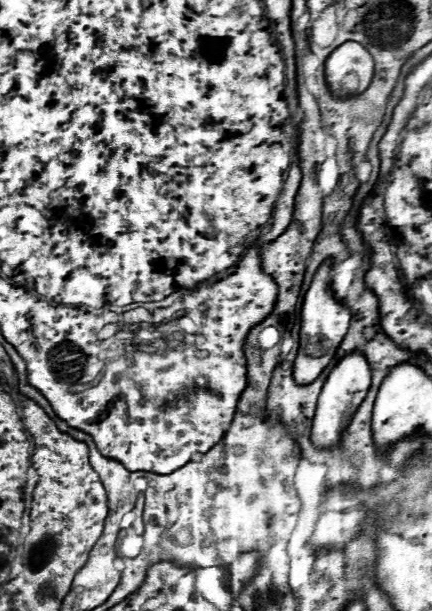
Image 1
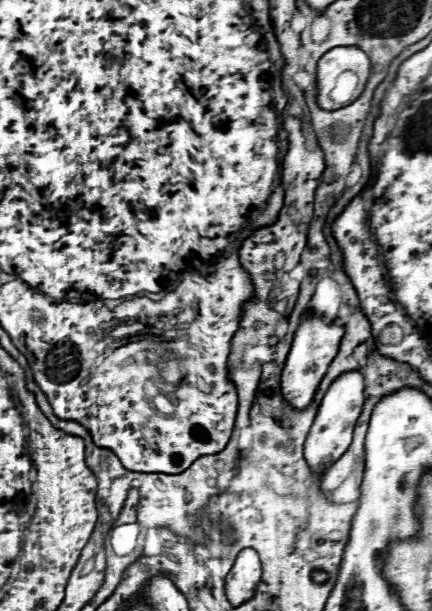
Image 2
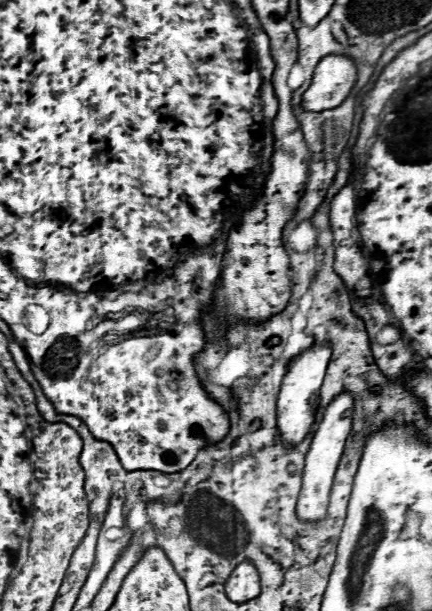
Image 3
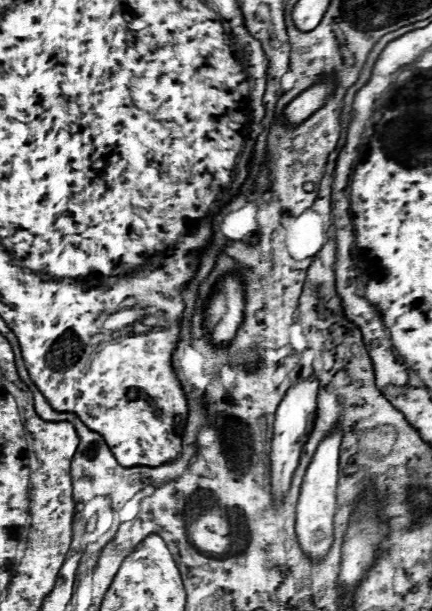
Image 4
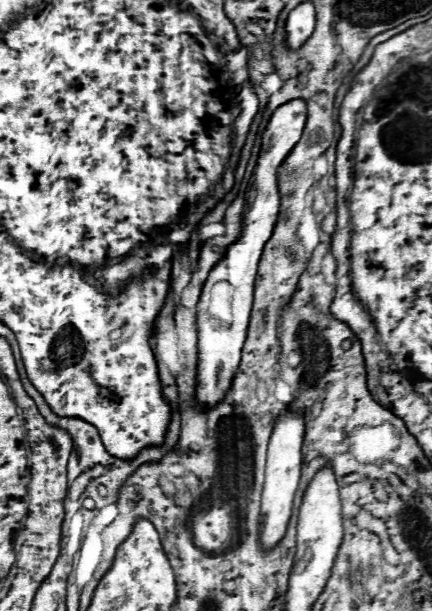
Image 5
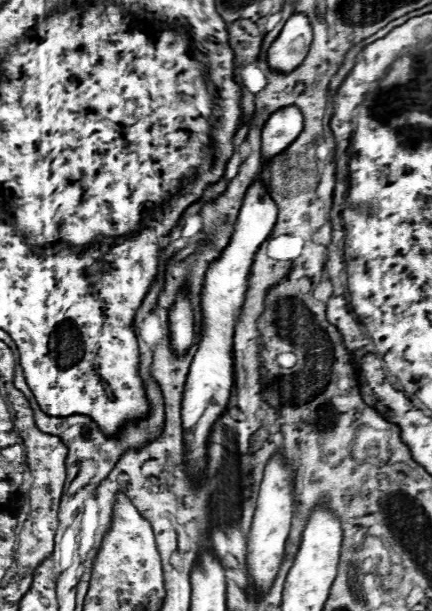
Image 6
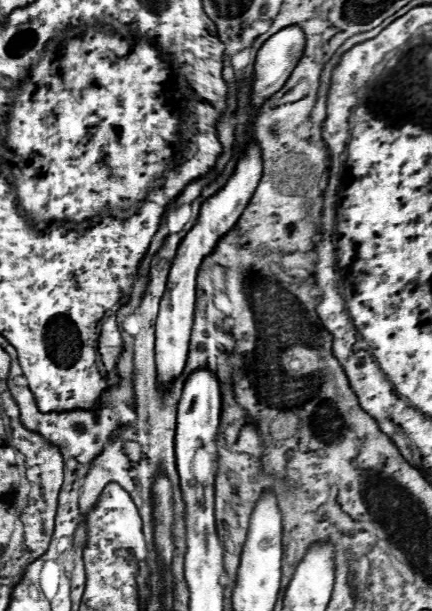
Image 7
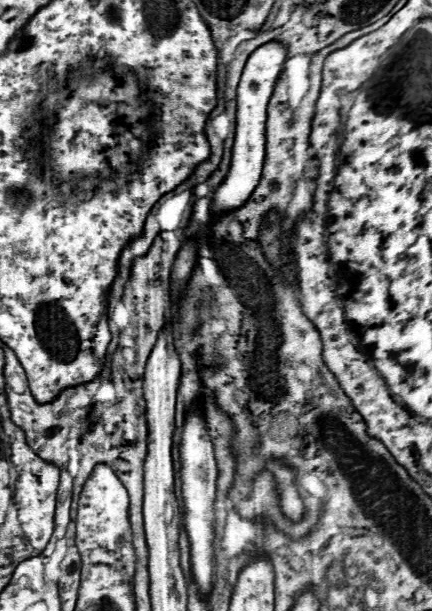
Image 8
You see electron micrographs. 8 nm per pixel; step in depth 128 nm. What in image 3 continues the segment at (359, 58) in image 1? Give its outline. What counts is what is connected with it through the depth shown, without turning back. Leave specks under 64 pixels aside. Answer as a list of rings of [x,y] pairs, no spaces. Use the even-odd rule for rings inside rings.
[[[326,56],[314,70],[310,88],[302,94],[306,112],[332,110],[344,102],[356,82],[356,64],[348,56]]]

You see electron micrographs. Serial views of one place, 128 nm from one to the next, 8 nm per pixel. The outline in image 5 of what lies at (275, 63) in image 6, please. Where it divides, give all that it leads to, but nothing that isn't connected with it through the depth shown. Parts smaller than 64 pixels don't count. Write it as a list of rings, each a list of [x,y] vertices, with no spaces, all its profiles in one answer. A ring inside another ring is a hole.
[[[312,2],[298,4],[286,20],[286,46],[290,50],[302,48],[306,40],[312,36],[314,26],[316,26],[316,12]]]

